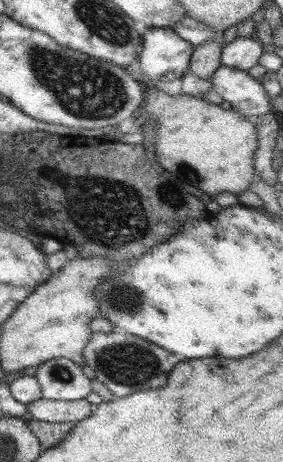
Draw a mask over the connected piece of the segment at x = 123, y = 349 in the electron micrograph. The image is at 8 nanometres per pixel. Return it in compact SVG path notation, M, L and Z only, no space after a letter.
M115 329L107 334L92 333L82 350L82 356L84 363L94 370L94 378L102 382L115 398L127 396L138 390L161 388L167 382L167 374L171 368L178 363L174 353L123 329Z

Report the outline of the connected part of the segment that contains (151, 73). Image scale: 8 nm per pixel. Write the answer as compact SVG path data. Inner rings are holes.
M151 28L148 29L142 36L142 46L135 60L139 65L141 74L144 74L147 79L152 78L157 82L167 82L174 79L180 79L181 76L188 70L190 56L194 48L191 44L181 40L171 32L168 28Z

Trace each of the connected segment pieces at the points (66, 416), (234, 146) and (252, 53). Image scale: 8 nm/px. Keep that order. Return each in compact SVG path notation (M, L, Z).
M41 397L26 404L26 418L48 423L75 424L76 421L87 418L90 410L85 399L60 401Z
M152 88L145 89L145 110L147 118L157 124L155 132L155 156L157 162L168 173L179 177L183 181L199 188L209 196L217 196L221 192L231 192L236 196L249 188L249 184L255 178L254 156L257 151L257 131L253 122L249 122L244 116L232 109L223 109L220 105L215 105L203 101L203 99L192 97L187 94L180 94L178 97L167 95L162 91Z
M236 37L232 42L225 43L220 52L220 64L227 68L247 72L257 64L259 56L266 50L254 37Z

